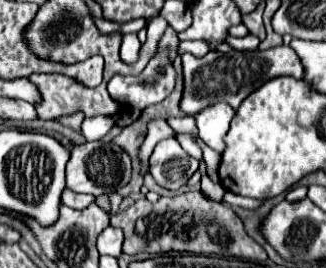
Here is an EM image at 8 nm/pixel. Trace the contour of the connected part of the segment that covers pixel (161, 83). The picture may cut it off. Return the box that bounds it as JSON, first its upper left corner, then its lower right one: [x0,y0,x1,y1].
[107,49,177,109]

